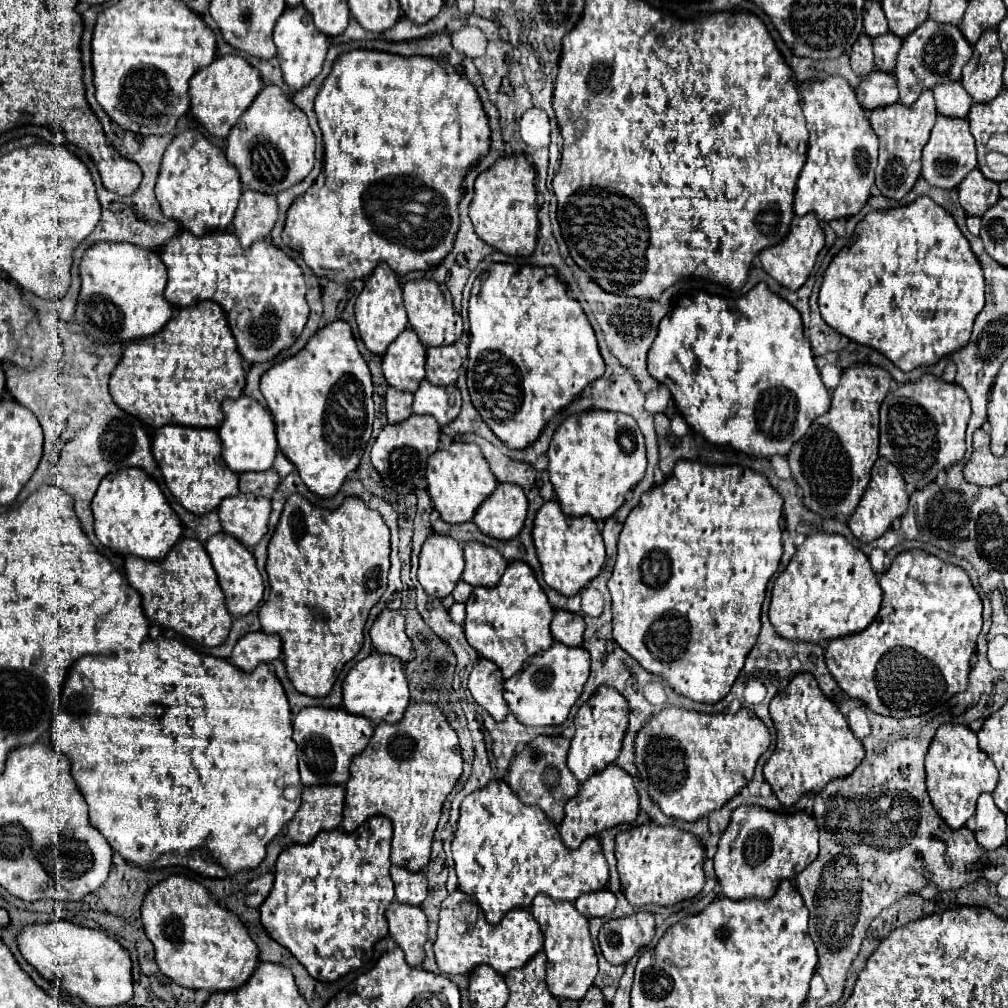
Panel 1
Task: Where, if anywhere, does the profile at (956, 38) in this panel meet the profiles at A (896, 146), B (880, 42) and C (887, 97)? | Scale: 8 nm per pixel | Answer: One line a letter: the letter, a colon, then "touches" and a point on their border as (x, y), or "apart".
A: touches (915, 100)
B: touches (897, 54)
C: touches (897, 86)

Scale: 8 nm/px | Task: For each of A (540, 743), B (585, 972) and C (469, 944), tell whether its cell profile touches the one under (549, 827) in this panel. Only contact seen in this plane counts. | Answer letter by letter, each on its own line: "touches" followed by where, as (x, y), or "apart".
A: touches (529, 804)
B: touches (550, 898)
C: touches (482, 909)

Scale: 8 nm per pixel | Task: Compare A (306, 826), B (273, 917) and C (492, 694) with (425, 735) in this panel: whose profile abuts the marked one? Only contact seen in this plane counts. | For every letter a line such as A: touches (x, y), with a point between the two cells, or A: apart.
A: touches (343, 806)
B: touches (365, 821)
C: apart

